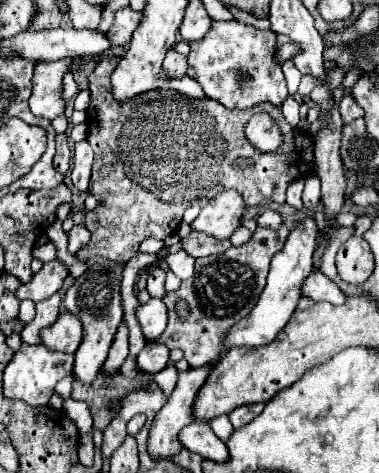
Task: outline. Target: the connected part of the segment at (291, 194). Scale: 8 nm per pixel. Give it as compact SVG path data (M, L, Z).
M304 178L295 179L289 184L286 191L286 202L296 210L303 208L302 192L304 189Z

